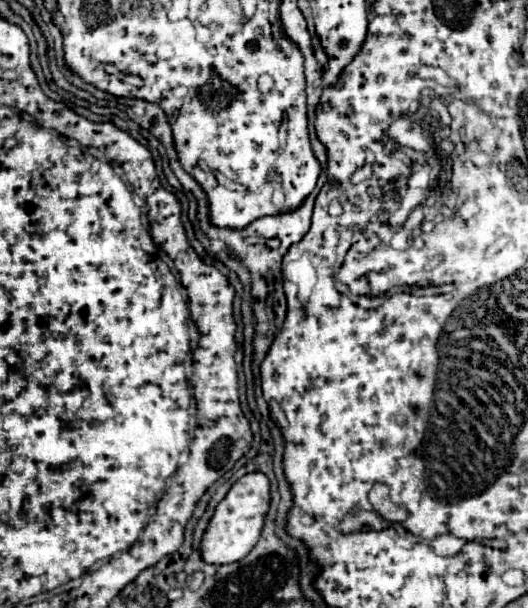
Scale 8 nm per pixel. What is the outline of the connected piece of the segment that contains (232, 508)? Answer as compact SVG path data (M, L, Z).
M249 473L241 477L229 489L223 501L215 507L215 513L205 529L205 535L199 547L201 559L211 565L241 561L259 541L267 509L269 509L269 479L263 473Z

